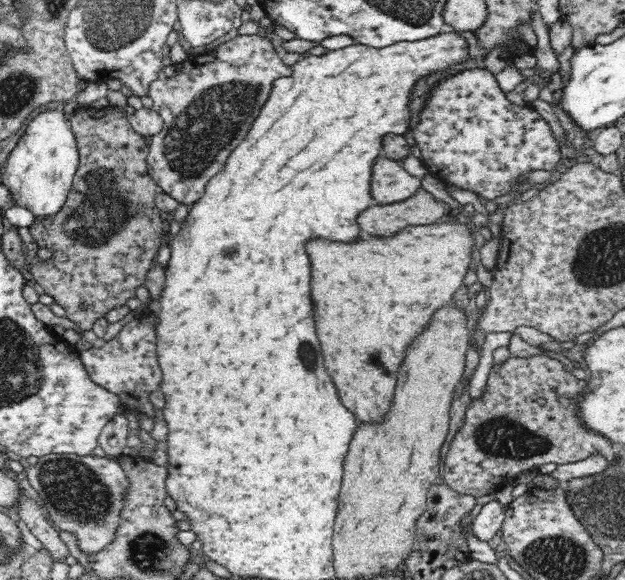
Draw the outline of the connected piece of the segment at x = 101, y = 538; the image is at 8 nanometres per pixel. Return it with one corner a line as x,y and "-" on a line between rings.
61,453
48,454
39,457
35,465
30,465
30,467
26,469
26,472
24,472
22,479
28,483
28,486
34,488
40,498
42,498
42,501
44,501
44,506
48,510
49,514
48,519
52,525
58,530
71,531
76,534
76,537
78,538
78,545
84,554
97,553
98,551
104,549
106,545
112,543
115,537
115,532
118,528
120,513
122,512
122,495
126,495
126,492
124,491
126,491
126,487
128,487
128,477
126,477
126,472
122,470
122,466
120,466
120,463
116,458
112,459
108,457
96,456
92,453
88,455

